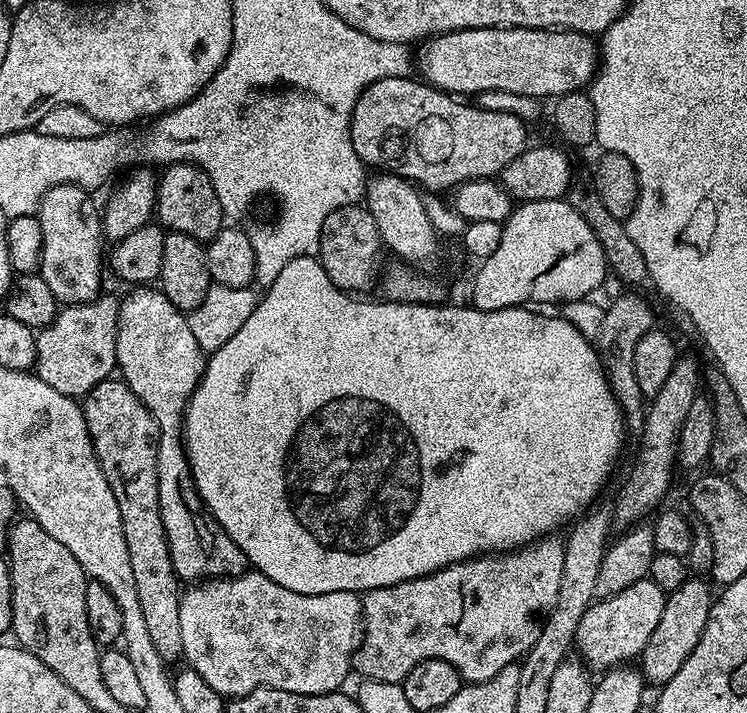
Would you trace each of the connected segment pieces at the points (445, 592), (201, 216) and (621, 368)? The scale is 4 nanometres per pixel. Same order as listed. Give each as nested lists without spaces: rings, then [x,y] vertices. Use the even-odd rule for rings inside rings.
[[[549,534],[511,552],[481,554],[422,578],[363,593],[364,636],[354,657],[355,671],[360,671],[364,680],[403,685],[406,674],[410,674],[418,662],[441,660],[450,662],[458,670],[461,681],[477,684],[494,678],[494,674],[506,666],[517,663],[530,646],[538,642],[544,620],[550,610],[554,610],[558,590],[562,590],[564,540],[558,537]]]
[[[191,162],[169,164],[161,172],[164,173],[158,176],[155,211],[159,223],[168,232],[181,232],[201,242],[214,239],[221,228],[225,227],[226,217],[208,175]]]
[[[620,296],[612,305],[608,304],[604,312],[602,328],[595,336],[594,347],[600,354],[604,374],[624,414],[627,431],[639,434],[644,429],[646,398],[642,390],[638,390],[638,378],[634,378],[634,349],[638,347],[642,334],[646,334],[657,323],[656,316],[651,306],[640,296]]]

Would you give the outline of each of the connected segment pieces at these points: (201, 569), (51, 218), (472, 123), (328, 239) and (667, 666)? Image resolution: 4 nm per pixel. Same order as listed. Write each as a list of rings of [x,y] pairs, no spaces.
[[[136,286],[120,300],[120,313],[118,314],[118,338],[116,339],[116,367],[118,369],[119,379],[123,380],[126,386],[130,386],[130,390],[134,390],[134,394],[140,399],[150,410],[150,414],[154,418],[154,422],[160,431],[158,438],[158,510],[162,510],[162,530],[166,530],[166,542],[170,546],[170,558],[174,562],[174,570],[177,577],[184,582],[199,582],[201,580],[211,580],[213,578],[227,578],[230,576],[240,576],[244,572],[249,571],[250,565],[246,554],[242,554],[242,550],[238,550],[238,546],[234,542],[234,538],[230,538],[230,534],[226,534],[226,530],[222,530],[222,526],[208,512],[208,507],[204,505],[204,500],[198,494],[196,483],[192,477],[190,470],[190,462],[188,461],[188,450],[186,441],[182,435],[184,431],[184,414],[188,410],[188,400],[192,396],[192,391],[198,386],[198,382],[204,373],[206,363],[206,354],[202,350],[202,346],[198,346],[198,341],[194,339],[194,333],[190,330],[190,322],[187,315],[181,312],[179,308],[174,306],[174,302],[170,302],[170,298],[166,298],[166,294],[157,290],[152,286]]]
[[[73,184],[54,186],[42,198],[38,209],[42,226],[42,258],[39,276],[50,286],[61,305],[90,304],[101,295],[100,275],[106,272],[106,237],[102,212],[91,200],[89,189]]]
[[[412,76],[382,78],[366,86],[352,111],[352,145],[358,158],[369,169],[387,170],[393,176],[411,180],[421,189],[429,188],[432,192],[447,193],[467,180],[499,177],[502,169],[510,166],[510,162],[529,147],[525,121],[514,114],[491,107],[477,108],[471,103],[459,104],[456,100],[459,99],[455,95],[441,92],[423,79]]]
[[[360,204],[342,206],[326,218],[320,235],[319,259],[330,274],[334,286],[349,294],[364,294],[368,287],[377,283],[382,272],[380,264],[382,241],[378,234],[378,222]]]
[[[690,578],[678,586],[678,590],[667,593],[662,610],[662,619],[658,622],[654,634],[650,634],[650,642],[638,657],[638,668],[649,685],[662,686],[682,670],[686,658],[698,646],[698,638],[702,638],[702,630],[706,630],[706,622],[710,618],[714,599],[713,585],[704,578]]]

